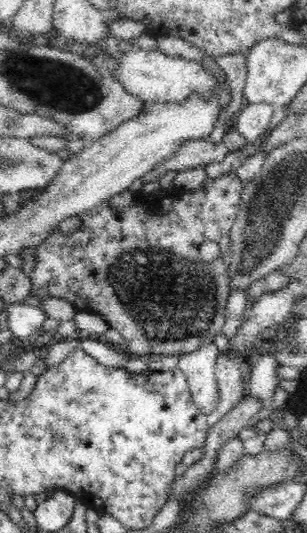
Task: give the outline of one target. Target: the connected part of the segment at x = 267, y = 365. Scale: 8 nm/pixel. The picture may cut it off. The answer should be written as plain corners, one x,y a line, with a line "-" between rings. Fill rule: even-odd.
266,354
258,358
251,368
249,395
259,398
262,409
268,409
273,405
274,391
279,383
276,373
279,365
272,354

